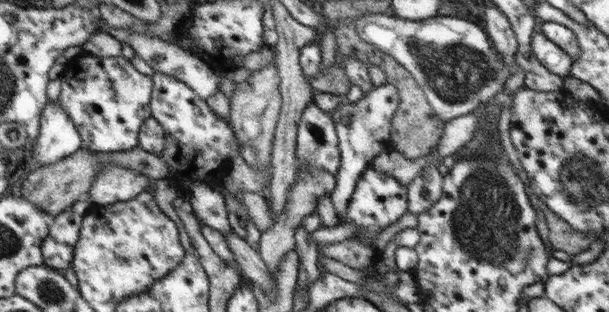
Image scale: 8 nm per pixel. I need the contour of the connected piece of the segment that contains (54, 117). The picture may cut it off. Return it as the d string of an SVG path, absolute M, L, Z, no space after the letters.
M57 102L46 104L41 116L40 134L35 144L31 152L36 168L58 162L81 148L78 129Z

